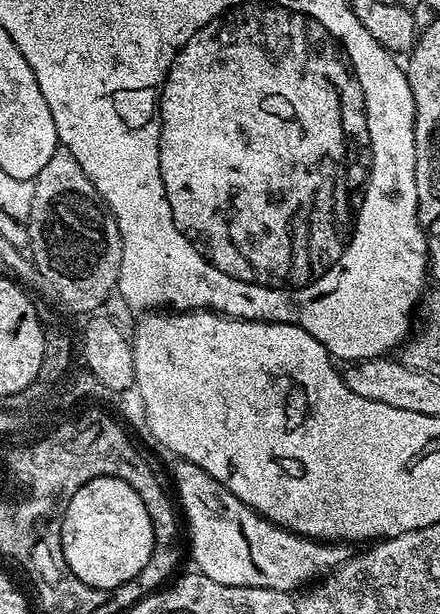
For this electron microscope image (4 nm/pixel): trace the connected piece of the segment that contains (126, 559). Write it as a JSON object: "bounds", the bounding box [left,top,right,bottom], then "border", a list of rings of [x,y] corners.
{"bounds":[61,478,154,591],"border":[[[96,478],[70,498],[61,520],[61,548],[78,579],[96,589],[113,591],[141,572],[154,545],[149,513],[138,492],[120,479]]]}

